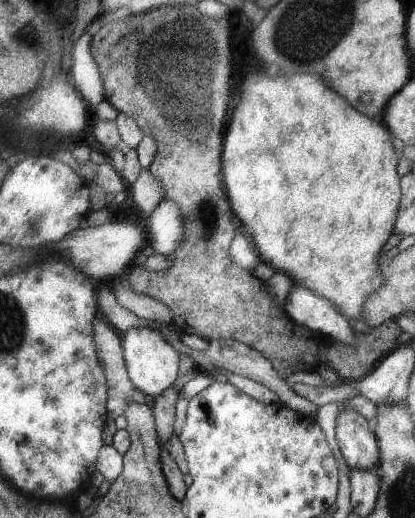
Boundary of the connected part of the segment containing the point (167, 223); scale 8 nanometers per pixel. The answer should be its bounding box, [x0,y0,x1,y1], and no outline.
[145,199,184,256]

